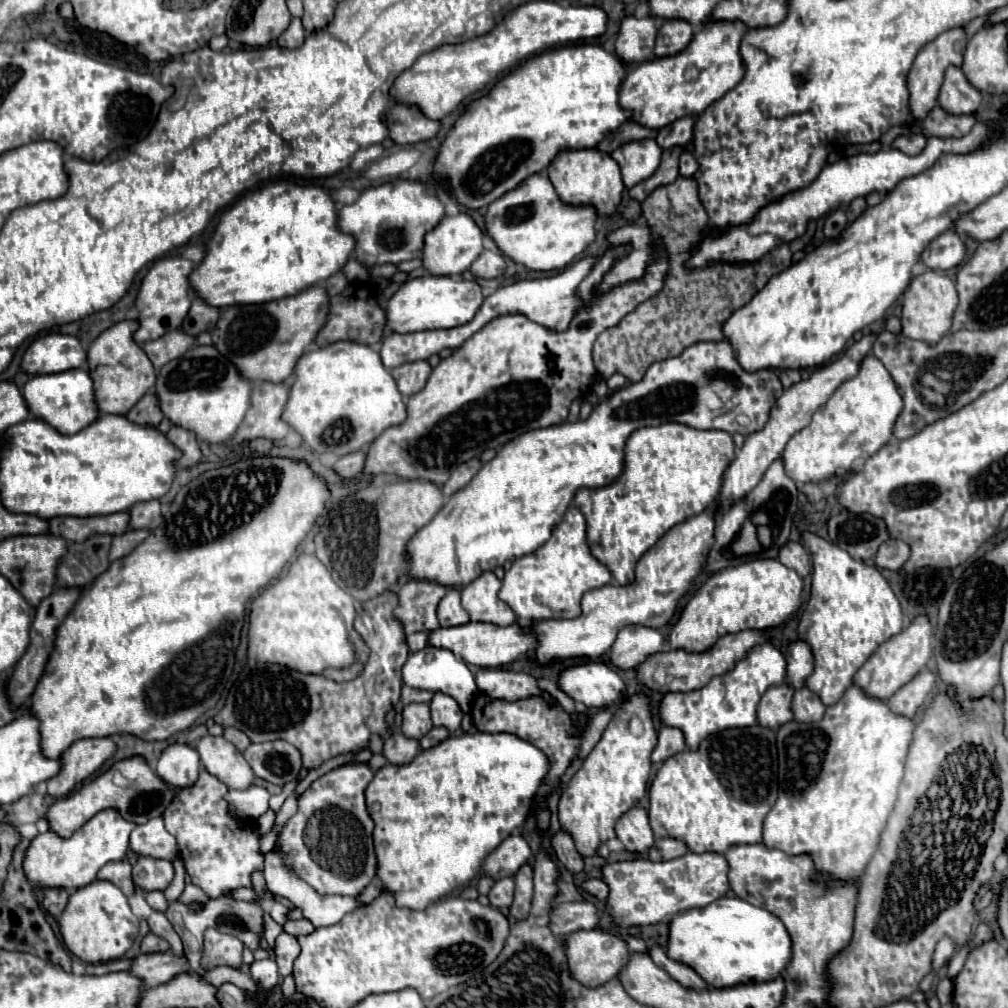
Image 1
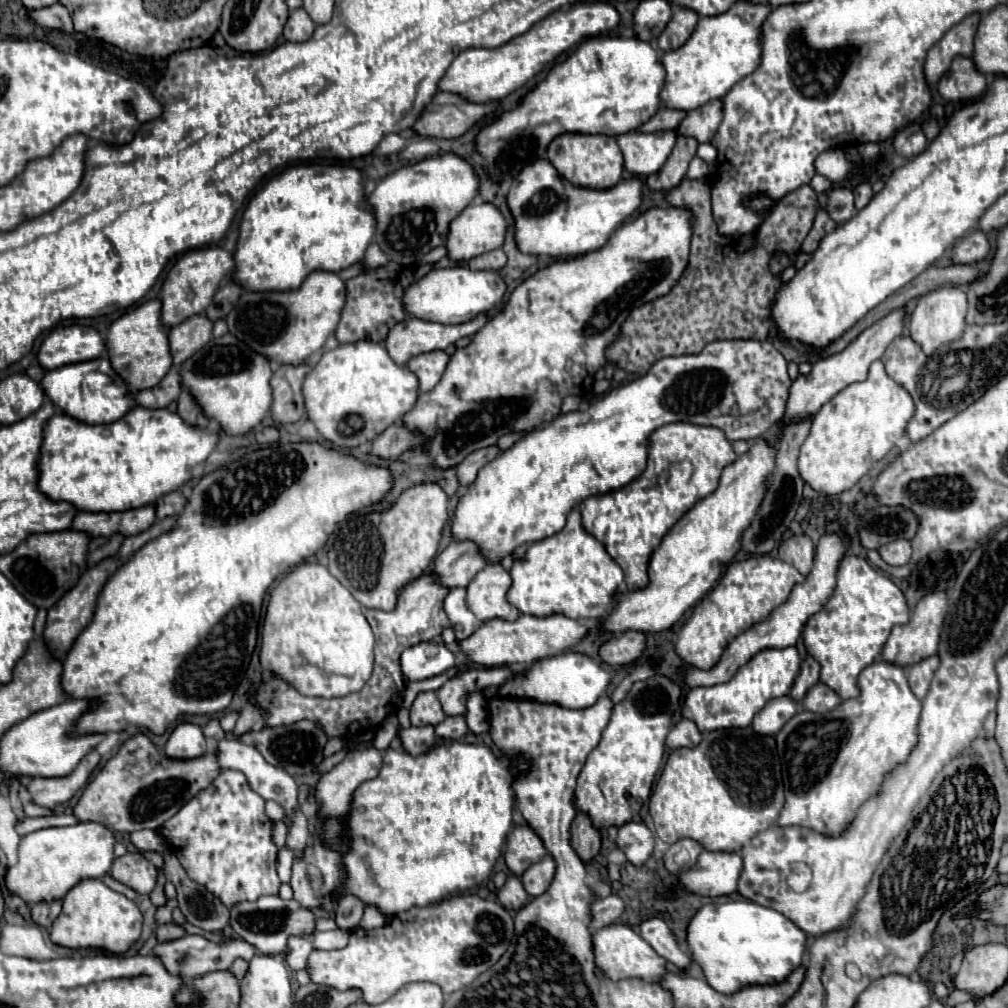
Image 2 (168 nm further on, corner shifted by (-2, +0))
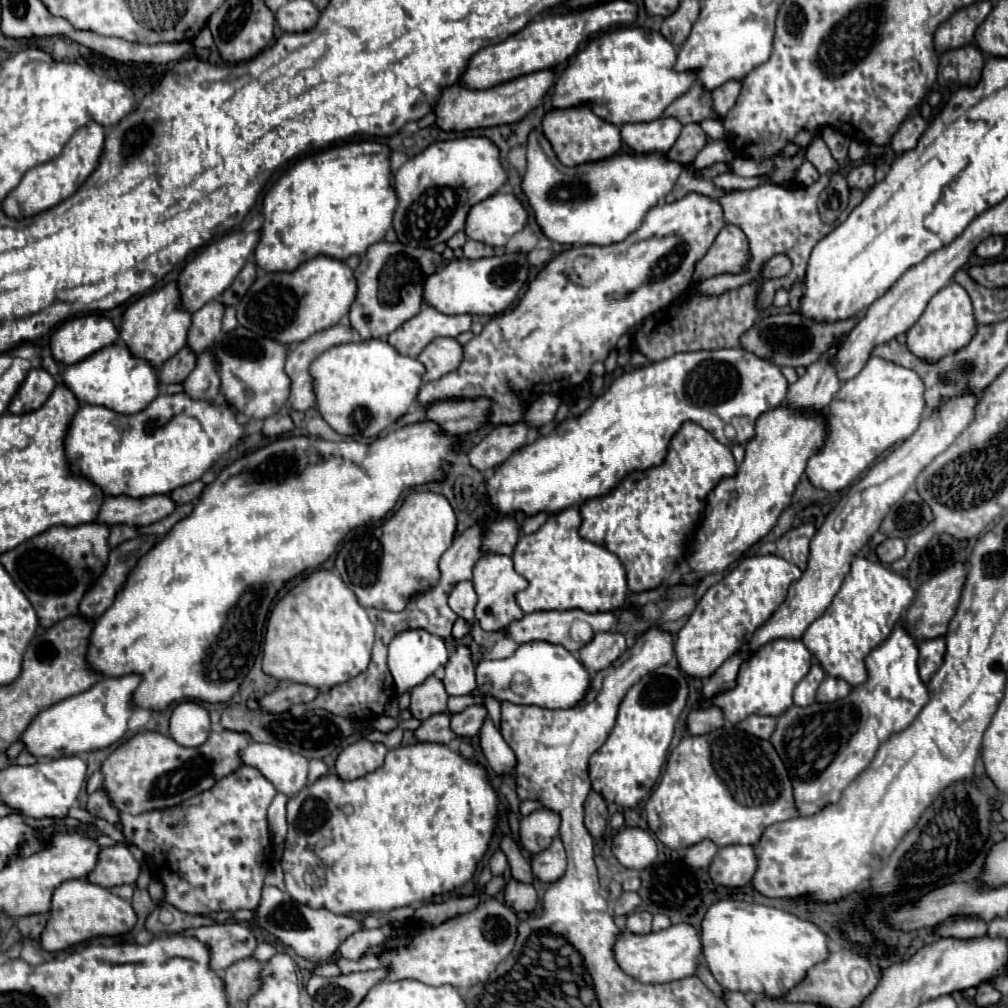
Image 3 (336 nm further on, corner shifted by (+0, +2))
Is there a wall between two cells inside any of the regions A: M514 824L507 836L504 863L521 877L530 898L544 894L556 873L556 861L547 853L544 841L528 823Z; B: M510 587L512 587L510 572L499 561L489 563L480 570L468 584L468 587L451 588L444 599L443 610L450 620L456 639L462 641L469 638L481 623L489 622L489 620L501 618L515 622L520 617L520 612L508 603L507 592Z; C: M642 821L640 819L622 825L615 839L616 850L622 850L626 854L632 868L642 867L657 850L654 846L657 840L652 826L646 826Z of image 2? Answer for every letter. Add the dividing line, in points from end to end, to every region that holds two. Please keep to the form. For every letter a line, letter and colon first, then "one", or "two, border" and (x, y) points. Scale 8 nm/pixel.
A: two, border (546, 852), (539, 860), (531, 864), (521, 876)
B: two, border (467, 587), (465, 603), (481, 622)
C: one

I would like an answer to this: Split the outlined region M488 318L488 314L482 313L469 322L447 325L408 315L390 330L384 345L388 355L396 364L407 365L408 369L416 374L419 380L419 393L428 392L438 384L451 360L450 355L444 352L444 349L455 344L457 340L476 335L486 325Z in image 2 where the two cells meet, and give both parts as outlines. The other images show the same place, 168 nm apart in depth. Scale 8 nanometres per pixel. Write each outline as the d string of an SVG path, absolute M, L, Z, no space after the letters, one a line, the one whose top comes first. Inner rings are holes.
M482 313L476 318L457 325L440 324L439 322L429 322L428 320L421 320L414 315L408 315L402 322L394 326L388 333L385 340L385 348L390 355L390 358L401 364L401 366L408 365L410 359L419 354L425 354L426 352L433 352L433 350L444 350L451 344L455 344L457 340L464 337L472 337L476 335L480 329L486 325L486 321L489 318L488 314Z
M433 350L410 359L407 367L418 377L419 393L428 392L438 384L450 360L444 350Z

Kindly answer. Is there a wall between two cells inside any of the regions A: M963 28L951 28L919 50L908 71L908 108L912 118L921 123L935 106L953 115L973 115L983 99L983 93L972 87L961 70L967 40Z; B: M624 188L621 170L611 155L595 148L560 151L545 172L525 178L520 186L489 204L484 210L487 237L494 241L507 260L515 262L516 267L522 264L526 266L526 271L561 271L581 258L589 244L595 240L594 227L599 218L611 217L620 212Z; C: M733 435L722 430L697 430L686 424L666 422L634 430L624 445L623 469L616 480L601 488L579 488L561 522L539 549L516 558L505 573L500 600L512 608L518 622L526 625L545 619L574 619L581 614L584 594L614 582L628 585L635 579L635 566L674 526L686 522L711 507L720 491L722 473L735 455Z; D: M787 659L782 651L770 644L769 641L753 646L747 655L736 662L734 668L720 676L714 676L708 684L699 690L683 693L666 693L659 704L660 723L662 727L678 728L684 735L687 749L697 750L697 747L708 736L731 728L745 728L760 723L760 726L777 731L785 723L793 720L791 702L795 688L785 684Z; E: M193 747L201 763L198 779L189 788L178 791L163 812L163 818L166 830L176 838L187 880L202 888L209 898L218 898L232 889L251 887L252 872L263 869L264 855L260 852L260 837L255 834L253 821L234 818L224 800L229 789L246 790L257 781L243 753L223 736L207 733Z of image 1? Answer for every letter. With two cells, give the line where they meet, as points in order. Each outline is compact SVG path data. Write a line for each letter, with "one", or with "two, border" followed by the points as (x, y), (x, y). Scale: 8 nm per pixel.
A: two, border (960, 67), (950, 65), (944, 71), (943, 80), (936, 98), (937, 104)
B: two, border (546, 172), (555, 193), (564, 202), (572, 205), (594, 206), (600, 217)
C: two, border (572, 504), (579, 509), (585, 521), (585, 540), (589, 551), (609, 571), (613, 581)
D: two, border (784, 683), (771, 685), (762, 694), (756, 708), (757, 722)
E: two, border (201, 767), (217, 777), (228, 789)

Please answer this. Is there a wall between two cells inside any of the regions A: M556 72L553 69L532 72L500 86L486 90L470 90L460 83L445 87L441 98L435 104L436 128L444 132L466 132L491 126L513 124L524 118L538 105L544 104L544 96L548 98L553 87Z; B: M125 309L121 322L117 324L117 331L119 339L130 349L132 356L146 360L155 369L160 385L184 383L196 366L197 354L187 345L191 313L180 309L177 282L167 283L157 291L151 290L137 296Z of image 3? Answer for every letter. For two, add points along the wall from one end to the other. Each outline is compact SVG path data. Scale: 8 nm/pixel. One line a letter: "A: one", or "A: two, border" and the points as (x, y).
A: one
B: two, border (187, 345), (184, 345), (155, 369)

